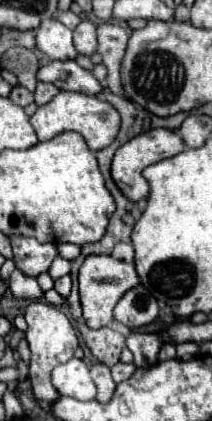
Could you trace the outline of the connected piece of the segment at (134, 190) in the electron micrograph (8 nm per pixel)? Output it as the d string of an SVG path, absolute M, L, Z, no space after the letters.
M156 128L146 134L140 134L116 150L116 156L112 160L112 178L116 180L116 186L124 192L124 196L128 196L128 200L138 202L142 198L148 198L150 188L148 188L146 178L142 176L142 170L154 162L160 162L164 158L172 158L172 156L184 152L184 148L186 148L184 140L176 132L166 130L166 128Z

